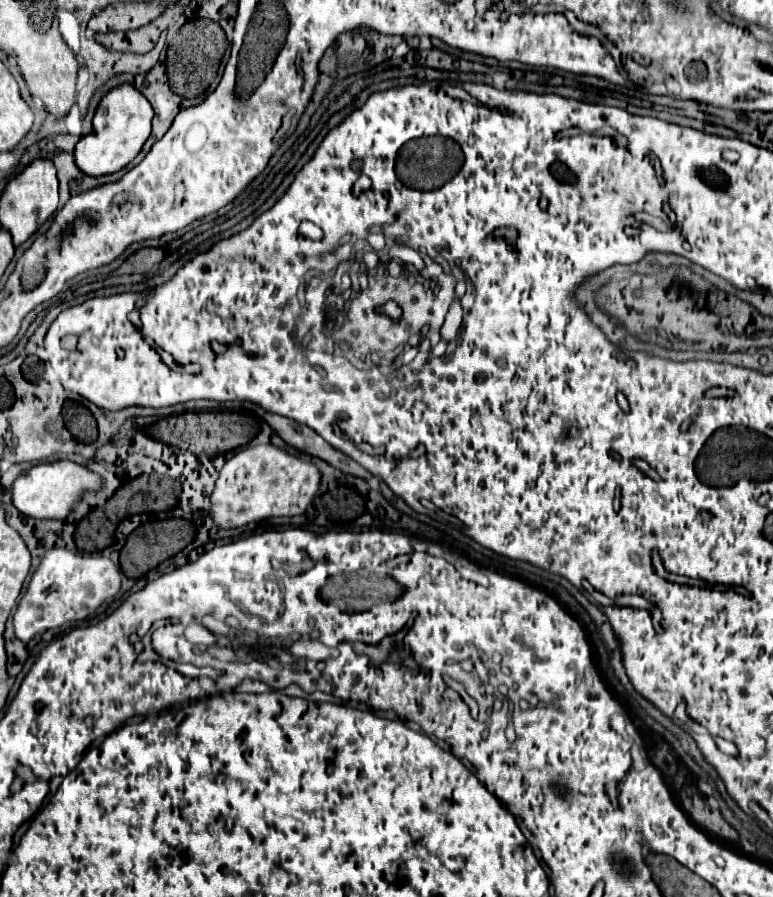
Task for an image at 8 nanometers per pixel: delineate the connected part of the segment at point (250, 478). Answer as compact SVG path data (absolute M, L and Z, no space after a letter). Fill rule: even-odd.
M272 444L246 445L224 464L210 496L210 518L218 528L240 528L272 516L296 516L304 512L320 486L314 464L290 456Z

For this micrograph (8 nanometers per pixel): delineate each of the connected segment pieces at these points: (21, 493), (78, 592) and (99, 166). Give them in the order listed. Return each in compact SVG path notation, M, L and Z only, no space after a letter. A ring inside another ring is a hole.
M58 460L52 464L38 464L18 476L12 488L12 502L14 506L36 520L64 520L74 506L82 500L86 492L96 492L102 488L100 474L88 470L86 466L74 464L70 460Z
M62 548L46 552L14 614L16 636L22 642L28 642L40 632L67 626L76 620L84 620L106 598L118 594L120 578L122 578L120 568L110 558L98 554L70 552Z
M120 84L112 88L100 102L94 114L94 132L82 136L74 148L74 162L86 176L106 176L126 168L142 150L146 138L150 136L150 120L154 112L148 100L136 92L130 84Z

